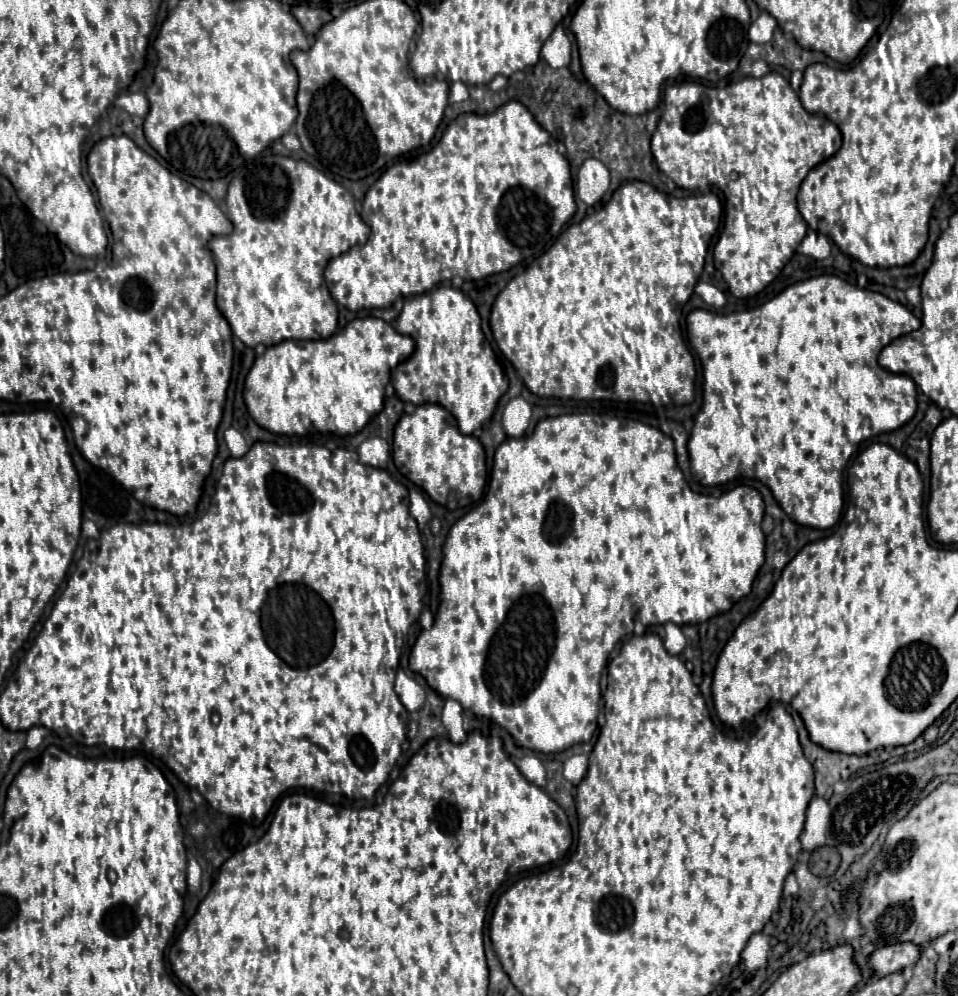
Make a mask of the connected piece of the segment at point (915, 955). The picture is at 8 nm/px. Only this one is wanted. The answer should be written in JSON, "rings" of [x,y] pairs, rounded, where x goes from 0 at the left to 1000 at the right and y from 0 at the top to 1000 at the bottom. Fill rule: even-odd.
{"rings":[[[936,946],[913,954],[909,958],[909,970],[915,980],[926,980],[947,970],[955,970],[959,962],[961,962],[961,950],[953,946]]]}

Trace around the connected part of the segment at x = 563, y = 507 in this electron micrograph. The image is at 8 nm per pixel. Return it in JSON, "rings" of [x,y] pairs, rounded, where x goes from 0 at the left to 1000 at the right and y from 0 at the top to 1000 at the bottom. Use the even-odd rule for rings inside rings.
{"rings":[[[594,416],[594,418],[569,420],[561,426],[554,438],[529,440],[519,450],[510,490],[504,504],[492,514],[487,514],[469,532],[467,544],[462,548],[462,566],[458,576],[460,584],[458,614],[454,618],[454,627],[437,637],[427,661],[427,671],[429,675],[439,677],[446,683],[446,687],[462,701],[473,701],[494,717],[510,721],[523,731],[527,731],[535,739],[538,747],[544,751],[579,757],[600,747],[615,745],[623,733],[625,701],[627,701],[625,683],[629,671],[636,663],[636,657],[642,653],[644,645],[661,637],[659,631],[663,627],[663,620],[667,620],[669,627],[673,629],[686,629],[696,624],[713,629],[713,627],[732,627],[753,614],[763,612],[767,604],[771,604],[784,594],[786,582],[799,564],[799,536],[794,532],[794,522],[796,522],[796,500],[790,492],[782,488],[769,488],[751,500],[725,496],[717,488],[713,474],[707,468],[703,442],[686,430],[680,430],[665,422],[642,420],[634,416]]]}

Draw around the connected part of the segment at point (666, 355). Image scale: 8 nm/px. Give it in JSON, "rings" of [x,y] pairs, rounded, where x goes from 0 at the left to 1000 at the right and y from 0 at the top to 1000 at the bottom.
{"rings":[[[654,183],[640,193],[638,201],[621,215],[611,217],[606,225],[594,227],[584,241],[558,261],[544,277],[538,277],[519,297],[513,311],[513,331],[521,351],[538,367],[548,388],[567,400],[586,400],[586,402],[642,402],[642,404],[673,404],[684,409],[715,408],[723,404],[723,384],[725,384],[725,363],[711,335],[711,311],[715,303],[723,297],[723,289],[734,273],[734,263],[738,247],[748,234],[755,217],[754,204],[746,195],[732,195],[719,199],[700,199],[673,183]]]}

